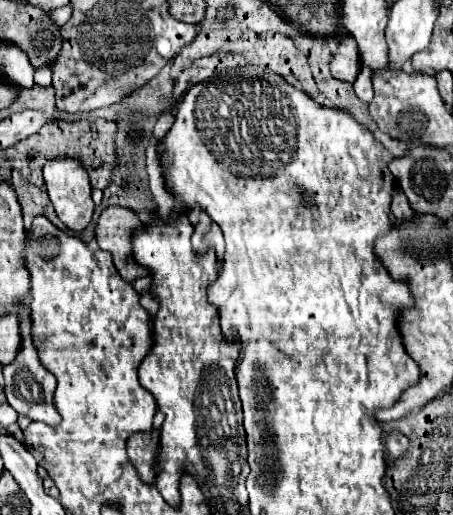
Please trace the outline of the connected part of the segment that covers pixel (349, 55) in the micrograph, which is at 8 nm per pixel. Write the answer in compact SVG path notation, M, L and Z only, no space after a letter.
M352 35L344 36L332 52L330 71L334 78L344 82L354 82L360 74L362 60L360 60L357 43Z

